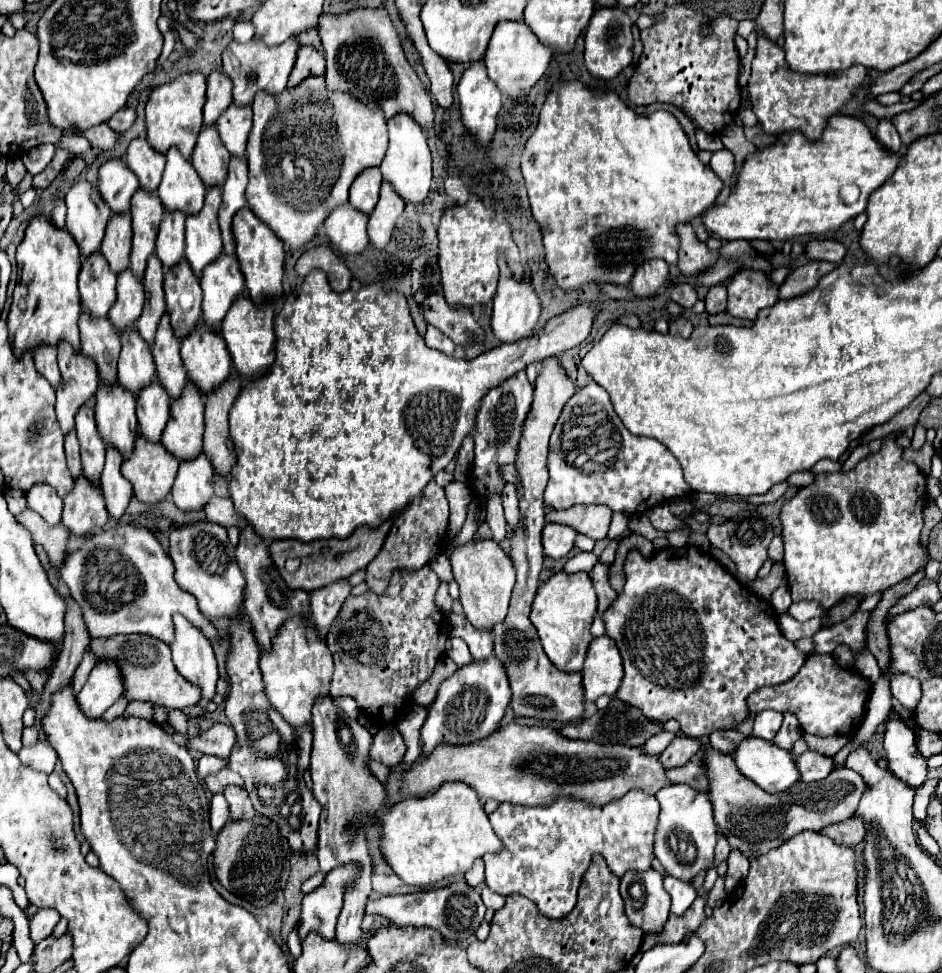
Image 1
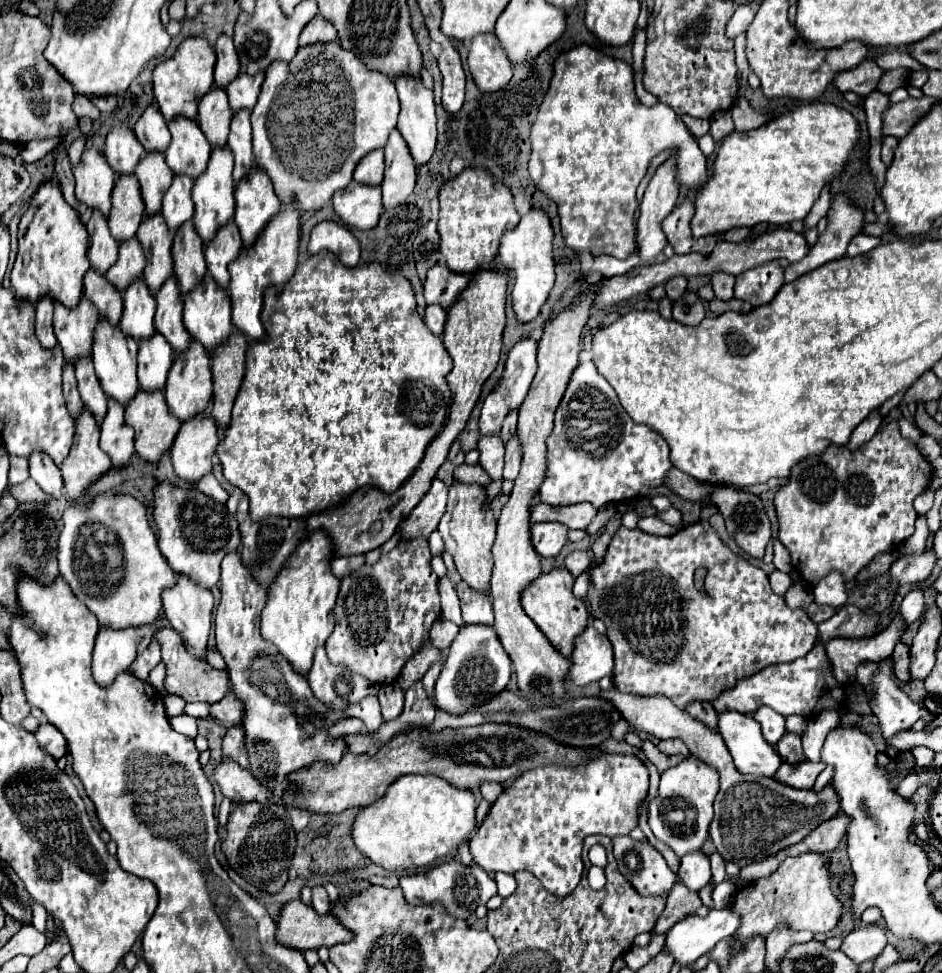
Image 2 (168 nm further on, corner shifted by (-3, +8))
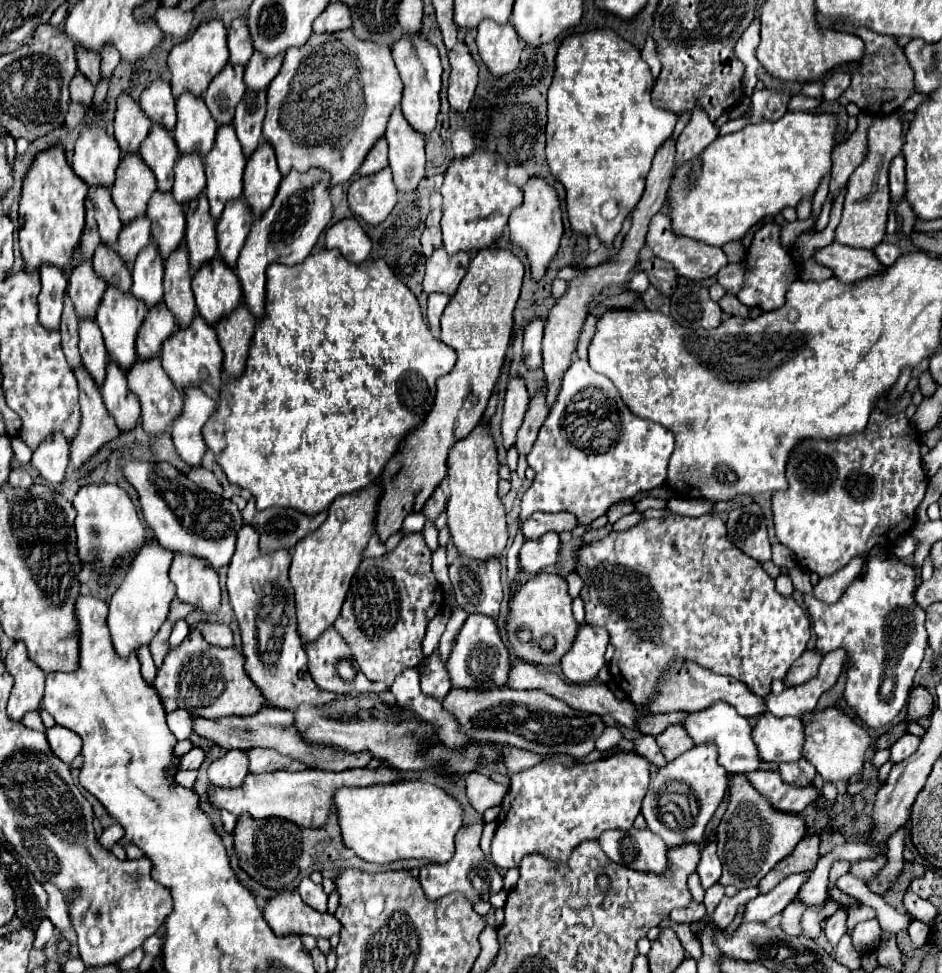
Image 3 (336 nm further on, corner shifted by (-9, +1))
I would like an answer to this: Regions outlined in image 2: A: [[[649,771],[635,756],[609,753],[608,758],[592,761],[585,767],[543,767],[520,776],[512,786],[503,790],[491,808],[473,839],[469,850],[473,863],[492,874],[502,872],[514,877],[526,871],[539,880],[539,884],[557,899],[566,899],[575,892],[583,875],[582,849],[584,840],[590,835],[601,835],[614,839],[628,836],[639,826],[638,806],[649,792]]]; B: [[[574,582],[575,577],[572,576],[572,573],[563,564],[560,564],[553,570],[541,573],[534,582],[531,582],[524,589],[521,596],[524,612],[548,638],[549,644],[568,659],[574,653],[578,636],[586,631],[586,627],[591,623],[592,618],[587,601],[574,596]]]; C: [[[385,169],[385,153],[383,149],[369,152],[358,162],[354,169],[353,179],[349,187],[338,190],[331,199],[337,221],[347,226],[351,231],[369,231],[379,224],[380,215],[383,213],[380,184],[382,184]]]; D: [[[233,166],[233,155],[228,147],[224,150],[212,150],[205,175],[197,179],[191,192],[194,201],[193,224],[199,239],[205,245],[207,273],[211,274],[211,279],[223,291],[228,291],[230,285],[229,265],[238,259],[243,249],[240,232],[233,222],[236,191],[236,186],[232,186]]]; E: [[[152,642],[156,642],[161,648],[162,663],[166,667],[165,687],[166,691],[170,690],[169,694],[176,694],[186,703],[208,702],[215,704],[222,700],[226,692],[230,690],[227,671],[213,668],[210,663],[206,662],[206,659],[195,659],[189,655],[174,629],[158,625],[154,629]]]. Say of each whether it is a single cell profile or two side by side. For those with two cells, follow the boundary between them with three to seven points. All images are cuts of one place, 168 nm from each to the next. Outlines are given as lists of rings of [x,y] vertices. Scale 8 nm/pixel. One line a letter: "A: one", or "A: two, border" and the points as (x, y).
A: one
B: one
C: two, border (352, 179), (366, 186), (378, 187)
D: two, border (232, 221), (230, 220), (205, 245)
E: one

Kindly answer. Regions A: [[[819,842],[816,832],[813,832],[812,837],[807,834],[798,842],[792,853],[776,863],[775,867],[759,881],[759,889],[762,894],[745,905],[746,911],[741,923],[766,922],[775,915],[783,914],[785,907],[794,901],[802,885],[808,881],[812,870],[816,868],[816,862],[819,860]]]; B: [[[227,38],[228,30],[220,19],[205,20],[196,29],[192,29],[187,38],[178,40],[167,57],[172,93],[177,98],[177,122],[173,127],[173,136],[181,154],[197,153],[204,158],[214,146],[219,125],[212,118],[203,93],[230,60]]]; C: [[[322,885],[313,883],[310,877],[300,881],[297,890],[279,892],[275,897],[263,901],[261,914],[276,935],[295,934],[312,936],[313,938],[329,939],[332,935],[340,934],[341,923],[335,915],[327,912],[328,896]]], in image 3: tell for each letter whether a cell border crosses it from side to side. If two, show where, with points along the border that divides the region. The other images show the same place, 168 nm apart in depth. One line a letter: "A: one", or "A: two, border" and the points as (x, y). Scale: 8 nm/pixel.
A: two, border (811, 870), (788, 874), (762, 894)
B: two, border (202, 96), (185, 90), (176, 97)
C: two, border (298, 890), (298, 894), (306, 903), (317, 910), (326, 912)

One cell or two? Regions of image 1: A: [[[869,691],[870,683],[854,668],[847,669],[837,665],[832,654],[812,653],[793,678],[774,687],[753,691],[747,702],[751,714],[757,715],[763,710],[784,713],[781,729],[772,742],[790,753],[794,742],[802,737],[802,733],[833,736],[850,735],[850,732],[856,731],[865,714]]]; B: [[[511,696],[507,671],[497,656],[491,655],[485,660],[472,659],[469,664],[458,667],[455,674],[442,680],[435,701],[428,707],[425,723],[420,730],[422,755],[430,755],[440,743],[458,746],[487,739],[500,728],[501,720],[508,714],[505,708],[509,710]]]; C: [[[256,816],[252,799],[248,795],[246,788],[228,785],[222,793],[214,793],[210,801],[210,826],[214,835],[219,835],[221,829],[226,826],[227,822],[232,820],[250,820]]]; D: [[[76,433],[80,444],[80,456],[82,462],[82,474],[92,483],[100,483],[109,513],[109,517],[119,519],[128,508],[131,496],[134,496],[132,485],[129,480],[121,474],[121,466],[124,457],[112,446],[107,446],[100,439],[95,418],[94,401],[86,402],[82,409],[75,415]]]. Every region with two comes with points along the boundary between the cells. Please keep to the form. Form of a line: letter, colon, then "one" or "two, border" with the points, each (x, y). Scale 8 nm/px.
A: two, border (784, 713), (789, 711), (794, 715), (802, 732)
B: one
C: two, border (222, 792), (222, 796), (227, 802), (230, 818)
D: two, border (107, 446), (104, 453), (104, 464), (100, 472), (100, 482)

